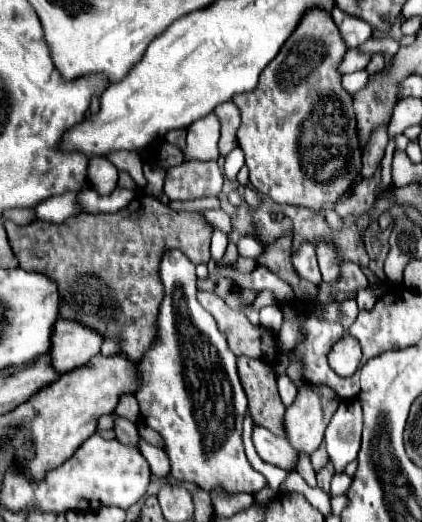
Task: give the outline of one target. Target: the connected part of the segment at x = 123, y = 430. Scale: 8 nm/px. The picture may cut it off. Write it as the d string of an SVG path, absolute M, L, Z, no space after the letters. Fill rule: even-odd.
M115 418L115 434L117 440L123 444L133 444L135 448L139 446L139 432L137 426L125 418Z

